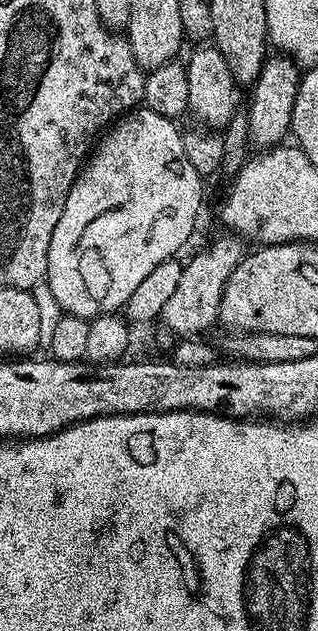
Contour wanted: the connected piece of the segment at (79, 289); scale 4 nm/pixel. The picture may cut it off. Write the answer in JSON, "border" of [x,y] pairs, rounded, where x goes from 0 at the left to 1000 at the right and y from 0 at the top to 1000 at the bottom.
{"border":[[[425,171],[368,189],[305,220],[289,242],[274,249],[261,265],[245,271],[245,284],[226,292],[214,304],[214,317],[201,317],[201,336],[189,336],[189,349],[164,366],[164,387],[151,387],[151,418],[145,420],[145,447],[157,464],[173,472],[186,493],[204,494],[226,502],[289,506],[311,504],[318,498],[352,498],[381,493],[396,483],[403,469],[428,463],[428,455],[462,441],[465,431],[491,425],[491,418],[516,418],[550,407],[547,403],[610,371],[610,357],[623,352],[623,331],[635,326],[635,288],[638,277],[591,260],[591,247],[579,241],[572,227],[575,208],[557,206],[550,189],[519,187],[491,177],[456,171]]]}

